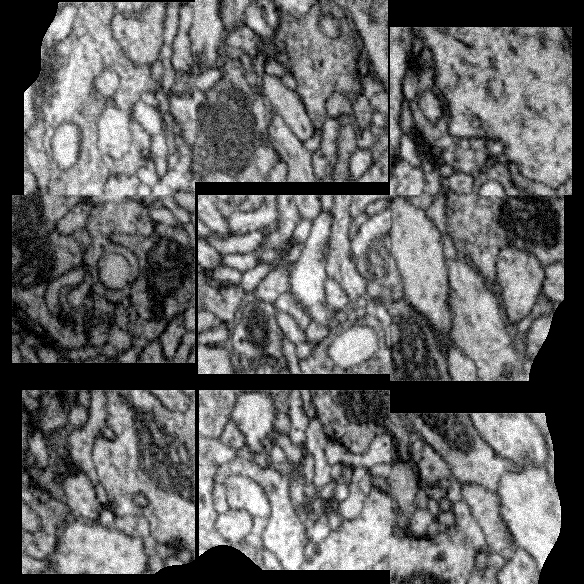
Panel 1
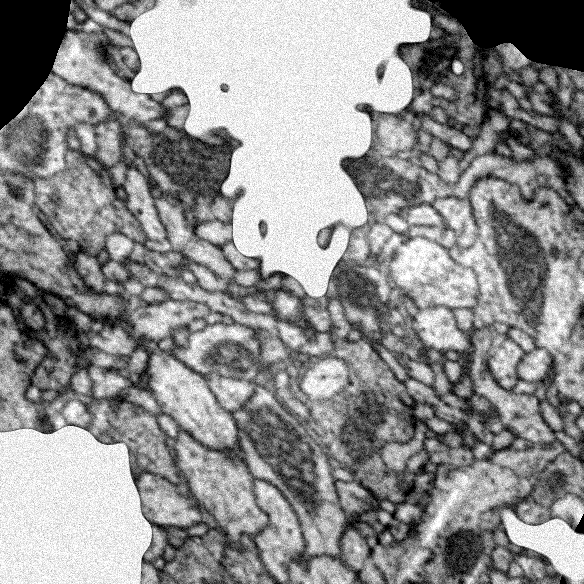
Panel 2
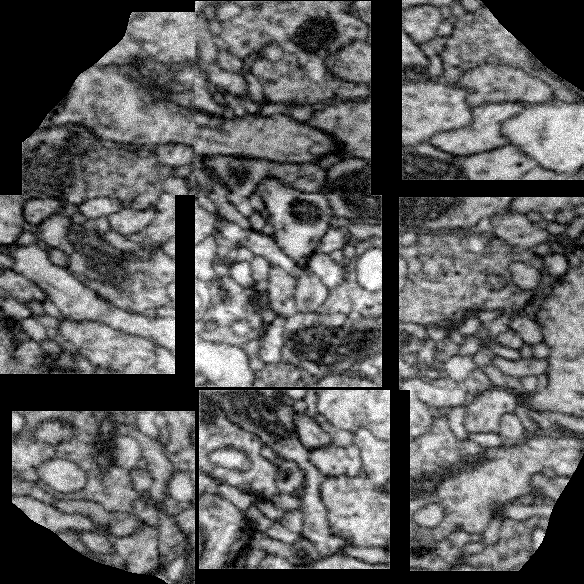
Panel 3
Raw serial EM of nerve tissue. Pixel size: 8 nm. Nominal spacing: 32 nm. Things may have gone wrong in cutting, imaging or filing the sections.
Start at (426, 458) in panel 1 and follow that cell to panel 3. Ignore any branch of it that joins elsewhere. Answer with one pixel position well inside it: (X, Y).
(519, 230)

